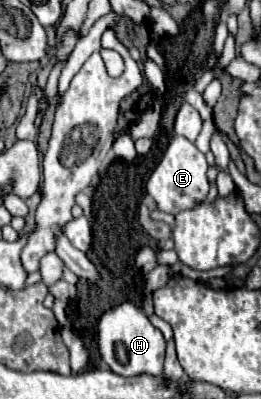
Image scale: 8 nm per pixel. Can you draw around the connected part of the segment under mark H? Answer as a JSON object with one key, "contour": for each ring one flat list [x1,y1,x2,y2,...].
{"contour":[[122,302,110,308,106,314,102,314,98,324,98,348,108,368,120,376,136,376,140,372,152,376,162,374,166,340,162,332,154,328,152,322,144,316,144,312,130,302]]}

